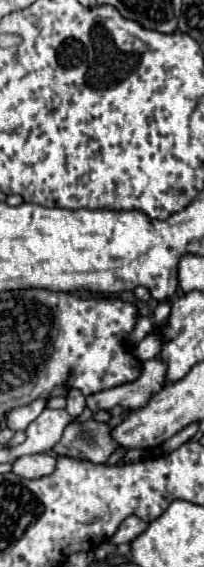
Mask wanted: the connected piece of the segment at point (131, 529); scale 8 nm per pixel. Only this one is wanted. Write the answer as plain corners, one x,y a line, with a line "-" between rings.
130,515
128,519
122,521
122,525
118,527
118,531
114,533
114,537
112,537
110,541
116,543
116,545
120,545
120,543
130,543
130,541
134,541
146,527
148,527
146,521
142,521
142,519
136,517
136,515

